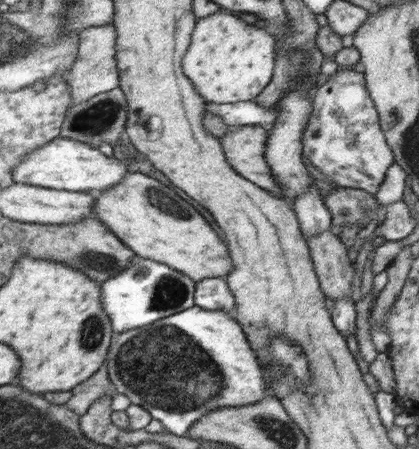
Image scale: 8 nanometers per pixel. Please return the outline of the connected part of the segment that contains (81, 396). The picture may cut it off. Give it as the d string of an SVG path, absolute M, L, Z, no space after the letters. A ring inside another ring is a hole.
M104 364L90 379L81 383L72 390L72 397L67 401L67 406L71 407L78 415L86 415L89 407L102 396L110 394L116 395L116 386L110 381L108 366Z

